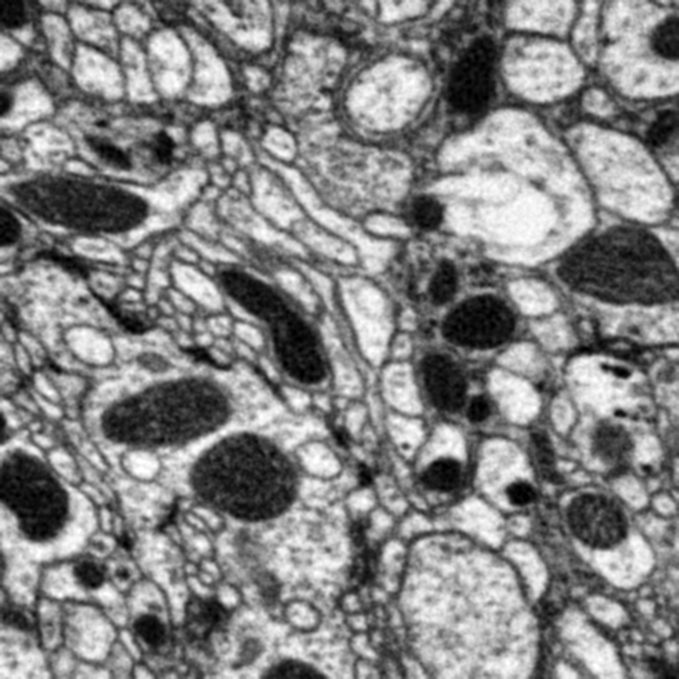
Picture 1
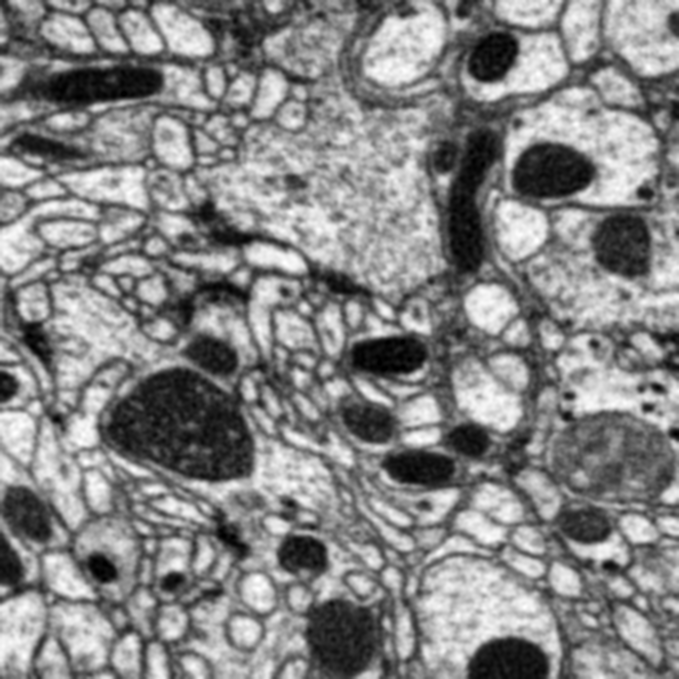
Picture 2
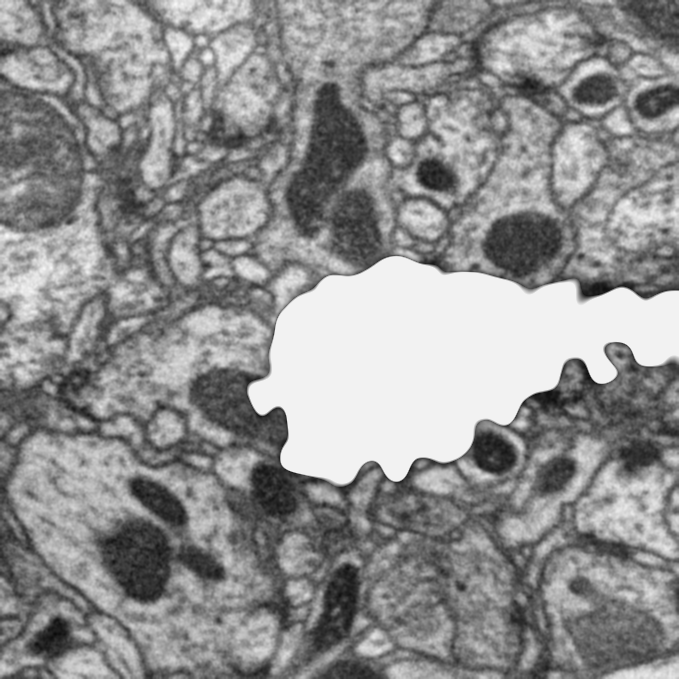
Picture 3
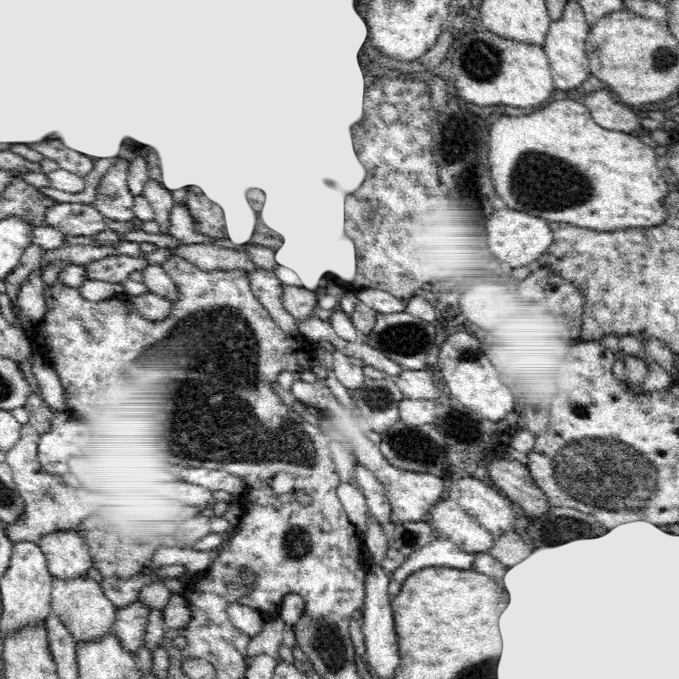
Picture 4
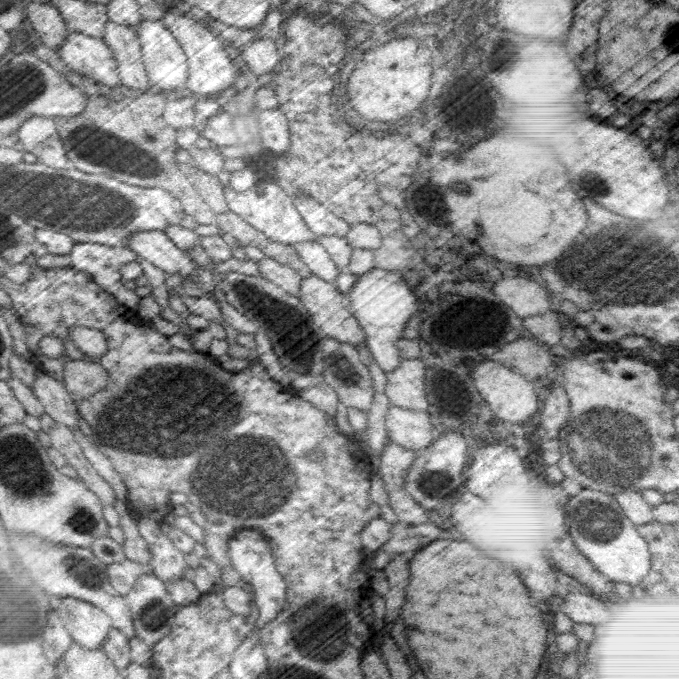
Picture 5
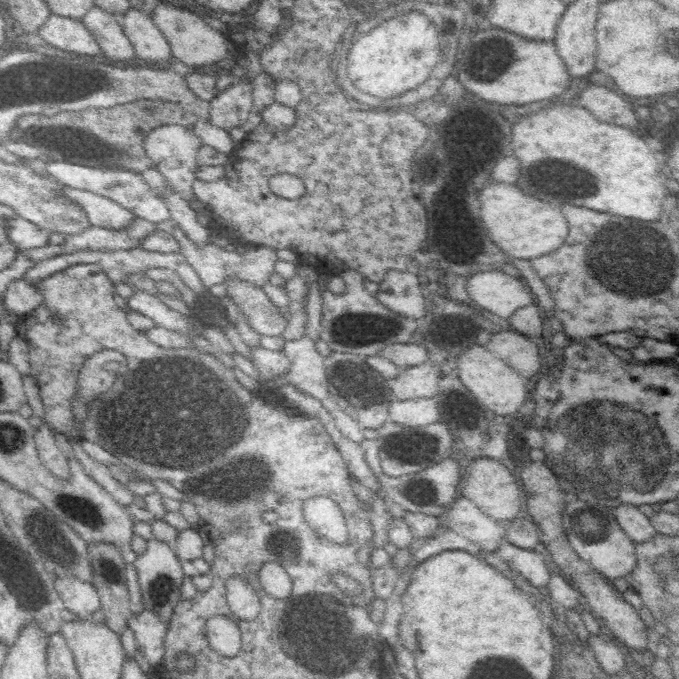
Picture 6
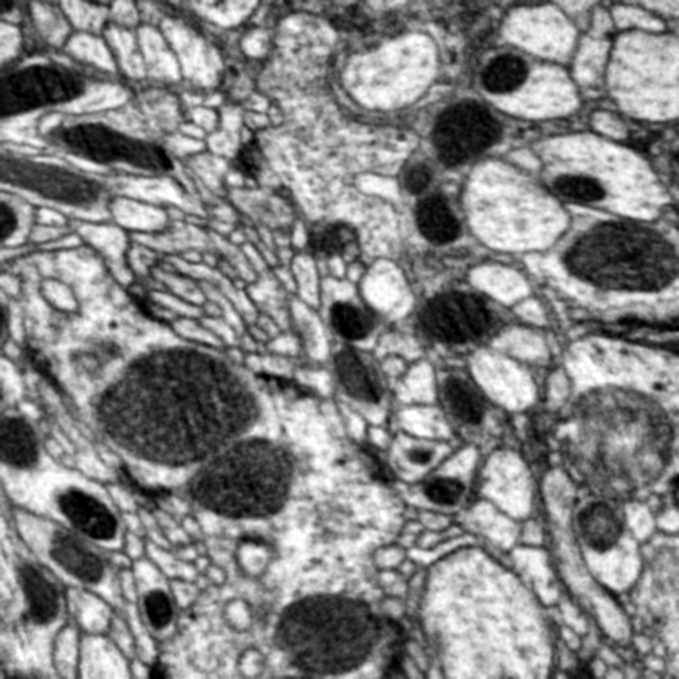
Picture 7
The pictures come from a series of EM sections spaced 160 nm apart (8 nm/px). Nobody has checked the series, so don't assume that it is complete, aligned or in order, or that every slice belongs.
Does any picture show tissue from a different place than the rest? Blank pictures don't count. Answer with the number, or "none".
3

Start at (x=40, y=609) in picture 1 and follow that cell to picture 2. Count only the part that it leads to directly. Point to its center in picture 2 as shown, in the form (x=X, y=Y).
(x=50, y=664)

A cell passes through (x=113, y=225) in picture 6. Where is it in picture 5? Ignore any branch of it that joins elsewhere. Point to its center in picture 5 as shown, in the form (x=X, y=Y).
(x=154, y=246)

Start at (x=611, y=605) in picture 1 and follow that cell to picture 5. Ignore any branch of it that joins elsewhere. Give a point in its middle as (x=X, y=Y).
(x=581, y=609)

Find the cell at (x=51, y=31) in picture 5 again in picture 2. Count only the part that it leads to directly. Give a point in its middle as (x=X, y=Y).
(x=26, y=3)

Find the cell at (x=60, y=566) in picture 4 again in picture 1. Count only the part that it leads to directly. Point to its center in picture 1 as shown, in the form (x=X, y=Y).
(x=87, y=632)

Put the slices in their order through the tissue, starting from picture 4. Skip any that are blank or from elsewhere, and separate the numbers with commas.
4, 2, 6, 7, 5, 1

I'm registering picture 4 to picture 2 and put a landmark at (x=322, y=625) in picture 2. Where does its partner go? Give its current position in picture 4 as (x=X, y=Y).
(x=303, y=620)

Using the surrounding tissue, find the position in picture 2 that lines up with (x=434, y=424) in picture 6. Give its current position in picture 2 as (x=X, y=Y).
(x=437, y=449)

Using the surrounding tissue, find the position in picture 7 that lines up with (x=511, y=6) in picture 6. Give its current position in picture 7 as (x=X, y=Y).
(x=519, y=27)

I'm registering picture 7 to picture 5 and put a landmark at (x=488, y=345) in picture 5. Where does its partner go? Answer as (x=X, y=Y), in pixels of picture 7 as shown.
(x=484, y=336)

